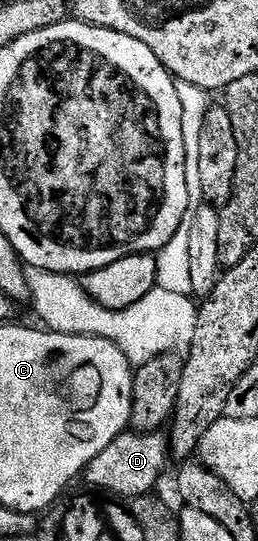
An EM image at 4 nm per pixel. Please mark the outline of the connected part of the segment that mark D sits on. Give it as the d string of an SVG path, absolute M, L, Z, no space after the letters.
M128 430L113 442L85 469L85 477L92 489L112 492L115 496L145 496L154 493L155 483L163 476L169 461L169 440L162 431L137 432Z

